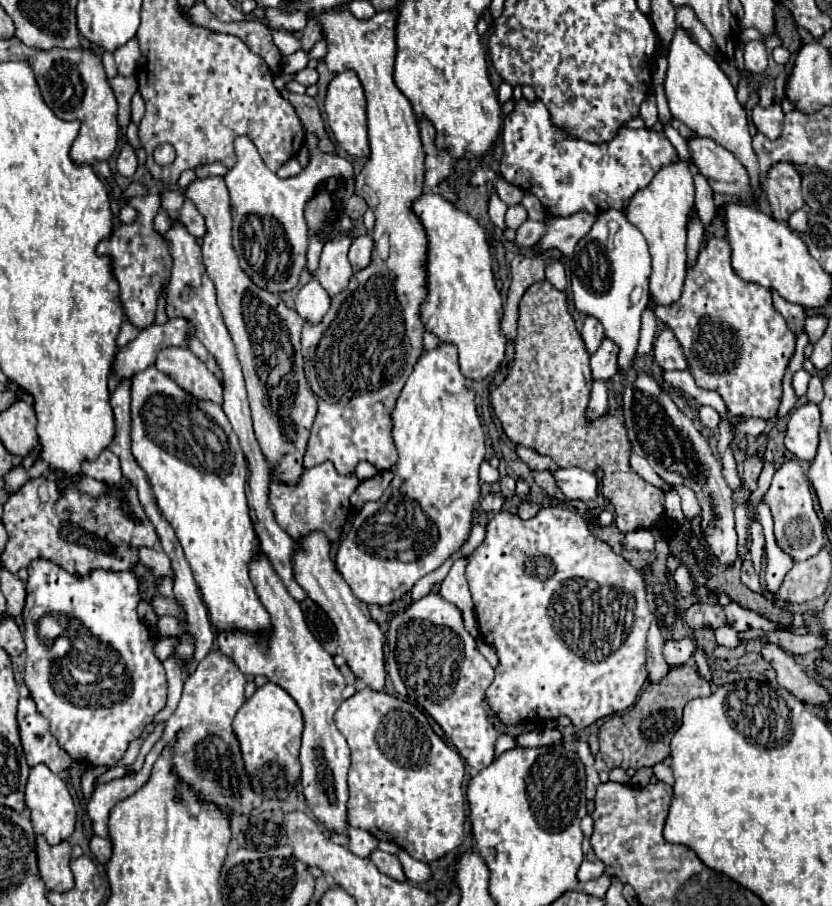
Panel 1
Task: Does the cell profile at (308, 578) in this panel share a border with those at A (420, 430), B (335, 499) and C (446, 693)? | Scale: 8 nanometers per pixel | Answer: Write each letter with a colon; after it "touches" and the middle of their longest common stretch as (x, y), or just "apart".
A: touches (348, 585)
B: touches (314, 531)
C: touches (385, 657)

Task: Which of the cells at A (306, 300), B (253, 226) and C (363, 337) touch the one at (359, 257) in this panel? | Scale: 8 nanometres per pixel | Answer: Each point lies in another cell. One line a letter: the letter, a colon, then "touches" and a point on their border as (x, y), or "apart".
A: apart
B: apart
C: touches (371, 253)

